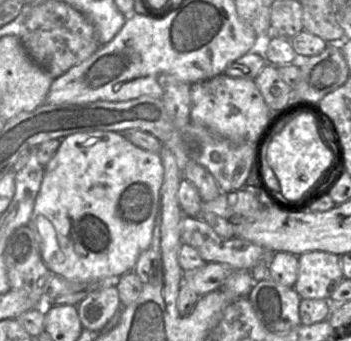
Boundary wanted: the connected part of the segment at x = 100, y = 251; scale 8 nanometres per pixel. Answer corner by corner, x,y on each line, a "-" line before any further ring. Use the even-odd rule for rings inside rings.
80,132
63,138
58,151
45,166
41,188
35,201
30,223
28,224
35,233
42,259
48,269
55,275
76,282
102,280
112,276
122,276
130,271
134,271
140,254
151,248
163,179
164,166
160,155
137,147
120,132

